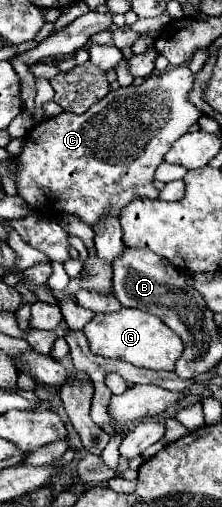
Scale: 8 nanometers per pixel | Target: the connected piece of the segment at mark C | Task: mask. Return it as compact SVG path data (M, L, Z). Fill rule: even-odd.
M186 66L170 68L164 74L148 76L140 86L126 86L118 90L110 90L100 102L96 102L84 114L62 112L54 118L48 118L36 124L28 136L20 160L18 170L18 194L30 204L34 212L58 216L60 214L76 214L86 224L94 224L102 212L120 214L120 210L132 198L158 198L158 190L152 186L154 170L164 162L164 154L170 150L172 142L188 132L192 124L202 116L196 106L192 106L186 98L192 86L192 72Z

